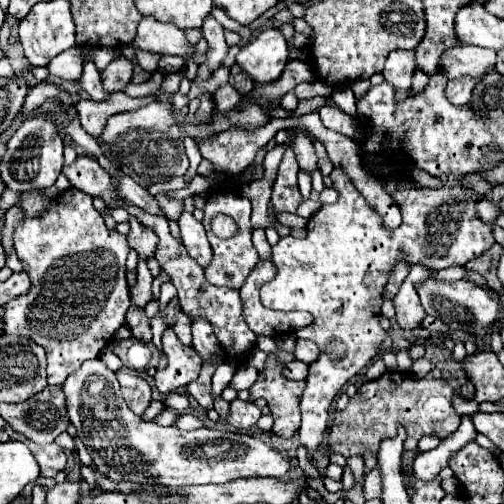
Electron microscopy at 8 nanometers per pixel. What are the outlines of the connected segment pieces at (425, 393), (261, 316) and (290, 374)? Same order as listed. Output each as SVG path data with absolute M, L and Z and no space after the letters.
M387 369L379 379L367 381L349 399L347 409L333 413L333 425L329 429L327 453L341 453L343 457L365 457L367 451L377 457L383 439L395 437L397 427L403 425L407 439L403 441L403 451L417 453L417 443L423 435L447 437L459 427L459 415L453 409L453 387L441 377L439 369L429 371L423 379L415 379L411 373L401 373L397 369Z
M259 261L241 287L245 321L251 331L275 337L311 325L313 317L308 312L273 311L259 303L259 285L263 285L263 281L269 281L269 277L275 277L275 265L271 265L269 261Z
M291 361L291 363L287 363L287 365L283 367L283 375L285 375L287 379L299 381L299 379L305 379L307 373L309 373L309 365L307 365L307 363L301 363L301 361Z

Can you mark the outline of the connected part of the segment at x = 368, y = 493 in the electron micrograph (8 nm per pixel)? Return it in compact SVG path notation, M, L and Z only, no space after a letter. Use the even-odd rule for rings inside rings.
M377 463L369 473L365 473L363 495L369 501L375 497L381 497L381 493L383 493L383 479L381 479L381 471L379 471L379 463Z

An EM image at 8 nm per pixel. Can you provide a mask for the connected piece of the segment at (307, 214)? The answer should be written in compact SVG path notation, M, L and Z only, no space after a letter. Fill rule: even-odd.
M307 200L304 201L296 211L296 214L309 220L318 209L320 209L321 203L319 201Z

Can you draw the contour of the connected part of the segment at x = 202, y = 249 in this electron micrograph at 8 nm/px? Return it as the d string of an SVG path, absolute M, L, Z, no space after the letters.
M183 209L177 223L181 229L181 241L187 247L189 255L201 267L207 267L211 261L211 247L209 247L209 241L205 237L205 229L203 229L201 221L197 221L187 209Z

